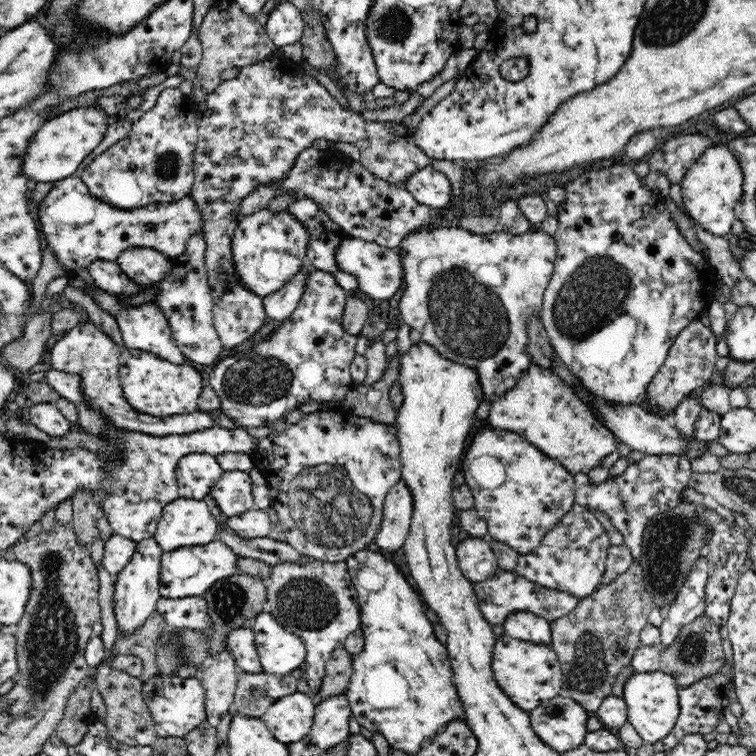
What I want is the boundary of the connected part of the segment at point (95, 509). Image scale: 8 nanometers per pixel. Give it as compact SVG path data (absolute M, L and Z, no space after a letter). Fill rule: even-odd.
M78 492L73 498L74 515L71 526L77 534L77 540L81 546L89 548L99 536L96 520L102 518L104 513L100 509L99 502L93 498L92 492Z

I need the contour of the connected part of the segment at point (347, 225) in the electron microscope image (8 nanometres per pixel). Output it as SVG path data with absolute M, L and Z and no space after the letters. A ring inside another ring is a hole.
M312 146L298 154L286 180L278 184L260 184L252 194L240 200L240 208L234 215L244 218L266 207L271 198L284 193L296 195L298 199L308 197L316 201L320 209L350 236L395 250L410 232L434 224L440 218L435 208L420 204L405 188L374 176L361 161L352 161L338 150L324 151Z

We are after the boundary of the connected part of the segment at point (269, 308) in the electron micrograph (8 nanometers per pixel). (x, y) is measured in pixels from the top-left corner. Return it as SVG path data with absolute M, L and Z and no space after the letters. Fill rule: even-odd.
M305 262L298 275L288 280L280 290L266 296L263 301L263 307L265 308L266 316L270 320L283 321L291 315L304 292L306 277L314 269L314 267Z

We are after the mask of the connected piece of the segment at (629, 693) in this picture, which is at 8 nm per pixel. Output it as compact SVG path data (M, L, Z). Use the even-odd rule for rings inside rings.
M660 670L634 672L626 681L622 698L628 707L627 721L634 726L645 743L654 744L658 740L662 740L675 727L680 712L679 688L680 686L673 676Z

